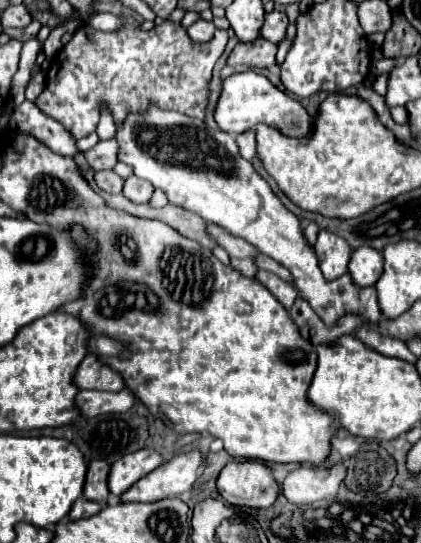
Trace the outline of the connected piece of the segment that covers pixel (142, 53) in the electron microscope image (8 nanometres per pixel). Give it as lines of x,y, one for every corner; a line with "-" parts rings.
124,19
126,27
120,31
104,33
96,31
88,25
82,25
72,39
56,53
52,59
52,65
46,73
46,91
36,99
36,105
42,113
56,119
64,129
74,137
82,139
90,135
100,119
100,103
106,101
114,121
120,125
122,117
130,111
146,109
150,101
162,105
162,109
174,109
180,113
186,113
194,119
204,119
206,111
206,97
208,97
208,83
212,79
212,69
218,57
222,55
226,43
228,43
228,31
218,29
214,39
208,43
194,43
190,41
186,29
180,23
164,21
162,25
152,27
150,31
140,31
138,23
134,19

